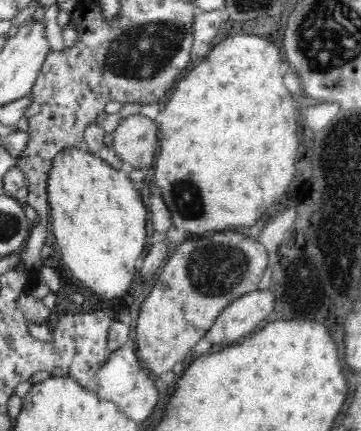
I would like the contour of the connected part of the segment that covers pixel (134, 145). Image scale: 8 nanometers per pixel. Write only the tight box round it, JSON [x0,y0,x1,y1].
[108,114,158,169]

